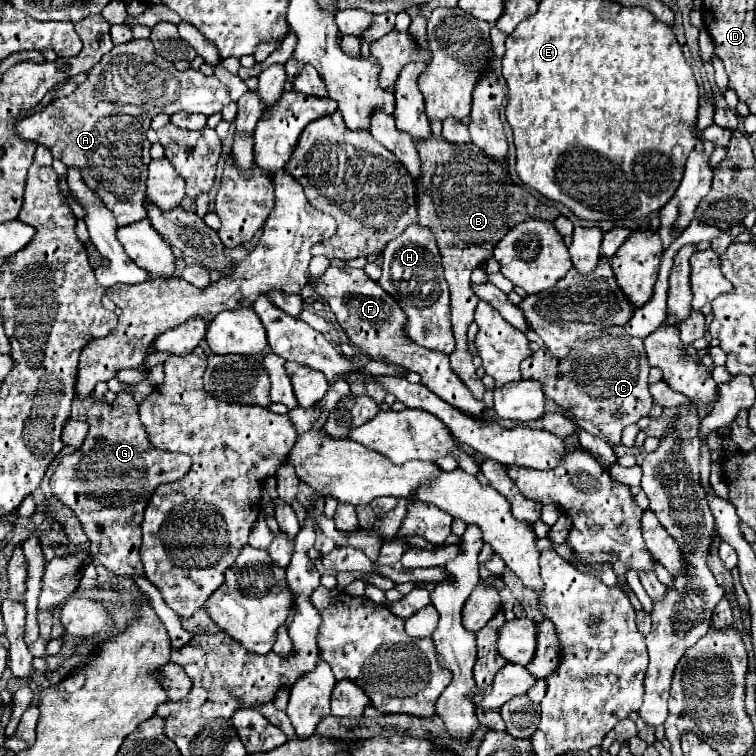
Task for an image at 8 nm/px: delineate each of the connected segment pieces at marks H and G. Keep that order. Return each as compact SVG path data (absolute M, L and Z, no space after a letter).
M409 226L401 236L387 242L383 250L383 276L379 280L381 288L397 298L399 306L407 314L409 322L405 334L421 344L423 348L451 354L455 350L455 338L451 332L451 310L449 310L449 288L443 278L443 266L439 248L433 232L423 226Z
M127 388L117 392L117 398L115 398L115 402L111 402L111 408L105 408L105 402L95 402L87 412L89 434L87 434L81 450L77 450L69 456L63 456L51 476L53 498L67 504L81 520L85 534L90 541L91 556L95 560L99 560L111 572L129 576L129 578L145 574L143 566L141 566L141 558L139 558L141 520L143 520L143 510L145 510L153 490L161 484L181 480L189 472L189 466L191 466L191 458L187 454L161 452L151 446L151 442L145 436L145 428L141 426L137 410L139 410L139 406L135 404L135 398Z

